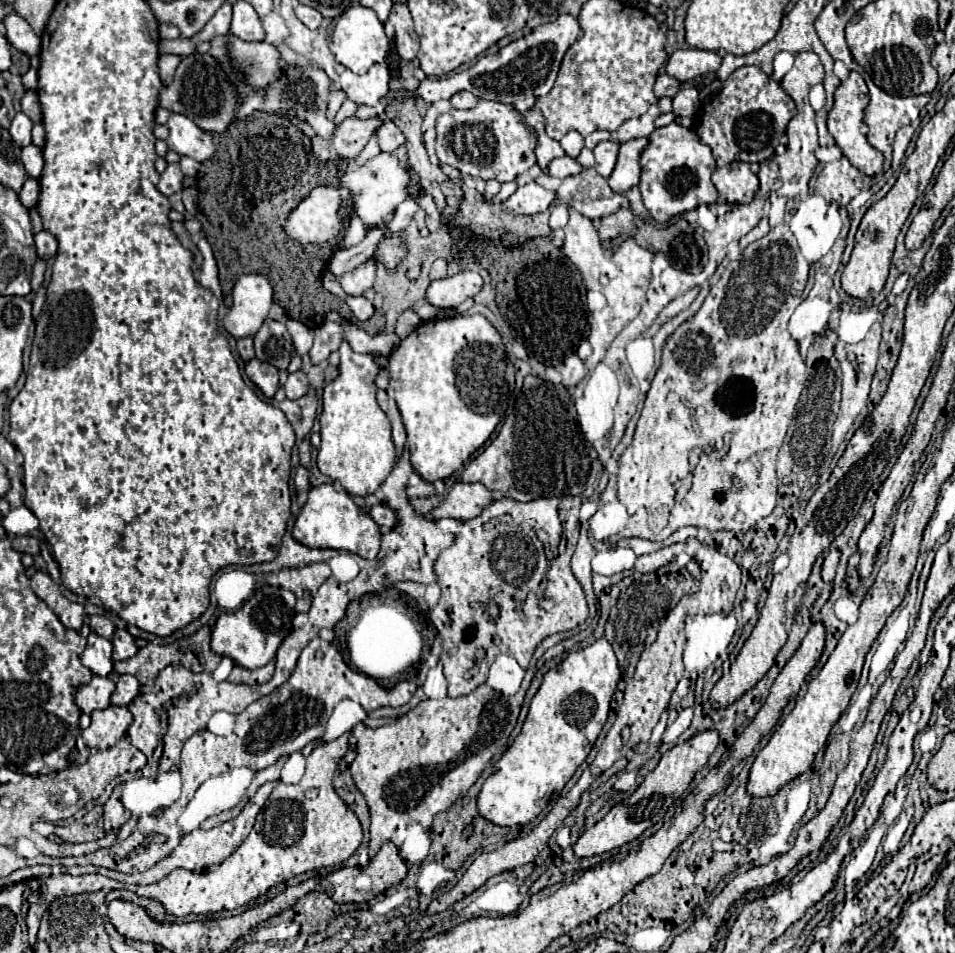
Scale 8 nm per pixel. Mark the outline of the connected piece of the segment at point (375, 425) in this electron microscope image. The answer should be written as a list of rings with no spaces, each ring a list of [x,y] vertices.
[[[346,341],[340,345],[340,375],[324,387],[318,469],[330,479],[338,481],[350,495],[374,493],[396,463],[396,447],[392,443],[392,427],[386,413],[376,403],[374,379],[380,367],[372,355],[360,355],[350,349]]]

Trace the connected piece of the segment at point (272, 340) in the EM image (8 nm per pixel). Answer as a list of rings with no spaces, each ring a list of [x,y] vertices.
[[[266,319],[262,323],[262,327],[258,329],[258,333],[254,335],[254,349],[256,349],[256,357],[260,361],[272,363],[280,371],[288,367],[292,353],[294,353],[292,337],[290,337],[286,325],[278,323],[274,319]]]

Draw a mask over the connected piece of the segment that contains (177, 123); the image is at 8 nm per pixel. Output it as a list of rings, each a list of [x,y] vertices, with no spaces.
[[[172,113],[166,127],[168,127],[166,145],[178,155],[186,155],[196,161],[206,161],[214,155],[212,137],[188,117],[180,113]]]

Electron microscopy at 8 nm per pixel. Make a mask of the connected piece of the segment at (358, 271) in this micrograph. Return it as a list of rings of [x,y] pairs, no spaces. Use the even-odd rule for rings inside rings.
[[[362,263],[354,271],[348,271],[340,277],[340,285],[348,295],[362,295],[366,289],[374,285],[376,279],[376,263]]]

